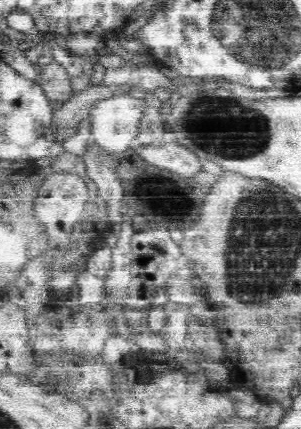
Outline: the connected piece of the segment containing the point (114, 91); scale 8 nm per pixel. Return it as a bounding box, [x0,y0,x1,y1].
[54,84,136,139]

